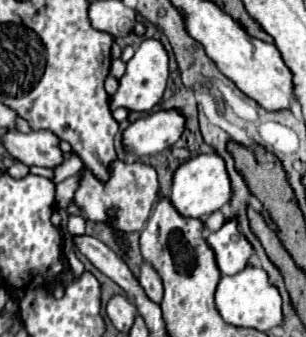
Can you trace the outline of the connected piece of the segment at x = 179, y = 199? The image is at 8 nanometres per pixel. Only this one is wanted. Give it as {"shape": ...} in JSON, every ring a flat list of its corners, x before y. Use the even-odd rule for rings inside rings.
{"shape":[[198,155,184,161,172,175,170,203,182,217,206,217,230,201,230,179,224,167,224,161,216,155]]}

